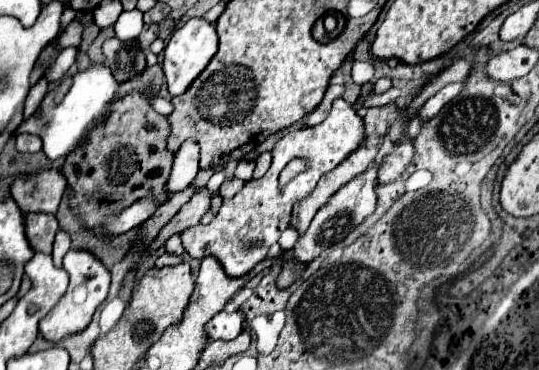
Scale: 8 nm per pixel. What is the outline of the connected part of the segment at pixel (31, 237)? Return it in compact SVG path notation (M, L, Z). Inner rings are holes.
M24 213L24 225L26 225L26 237L34 251L50 253L54 235L58 231L58 221L54 215L46 213Z

